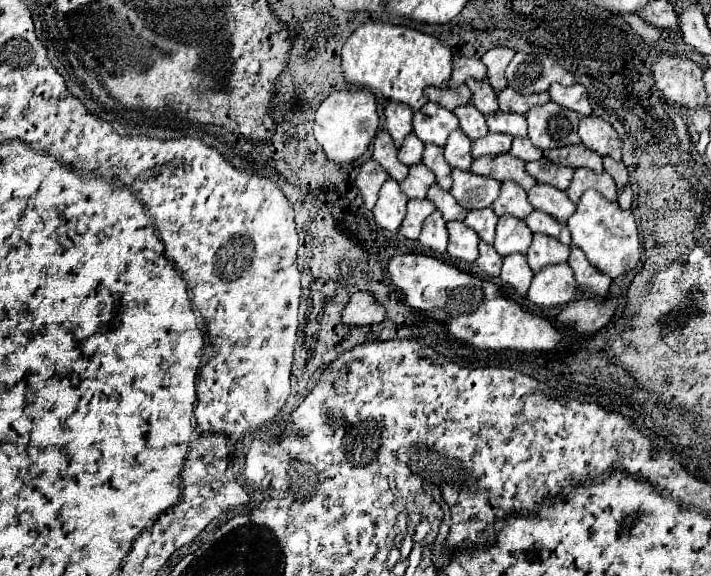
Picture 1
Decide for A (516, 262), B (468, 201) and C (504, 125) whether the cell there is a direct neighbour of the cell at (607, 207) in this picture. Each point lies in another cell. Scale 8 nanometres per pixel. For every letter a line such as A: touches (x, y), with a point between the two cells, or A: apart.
A: apart
B: apart
C: apart

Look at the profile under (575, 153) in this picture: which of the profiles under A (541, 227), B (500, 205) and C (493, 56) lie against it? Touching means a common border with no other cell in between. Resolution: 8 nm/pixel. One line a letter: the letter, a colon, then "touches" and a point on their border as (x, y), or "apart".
A: apart
B: apart
C: apart

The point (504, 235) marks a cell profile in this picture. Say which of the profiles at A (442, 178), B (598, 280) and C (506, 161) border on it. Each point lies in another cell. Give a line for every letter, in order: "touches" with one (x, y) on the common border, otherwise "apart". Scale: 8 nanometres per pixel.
A: apart
B: apart
C: apart

